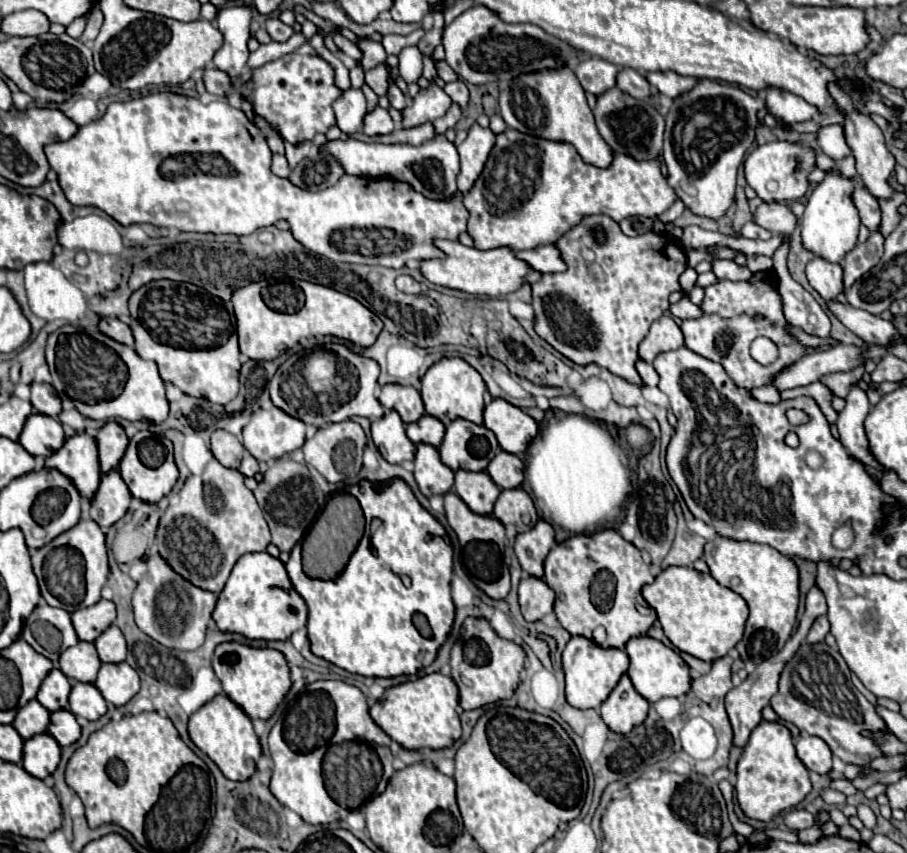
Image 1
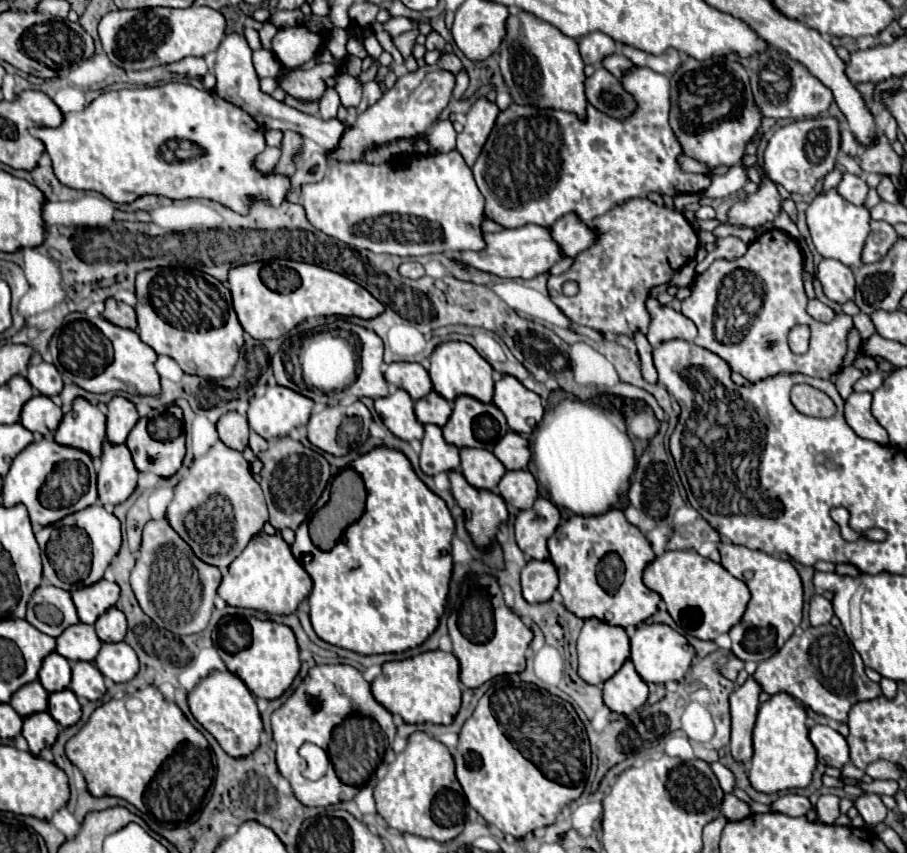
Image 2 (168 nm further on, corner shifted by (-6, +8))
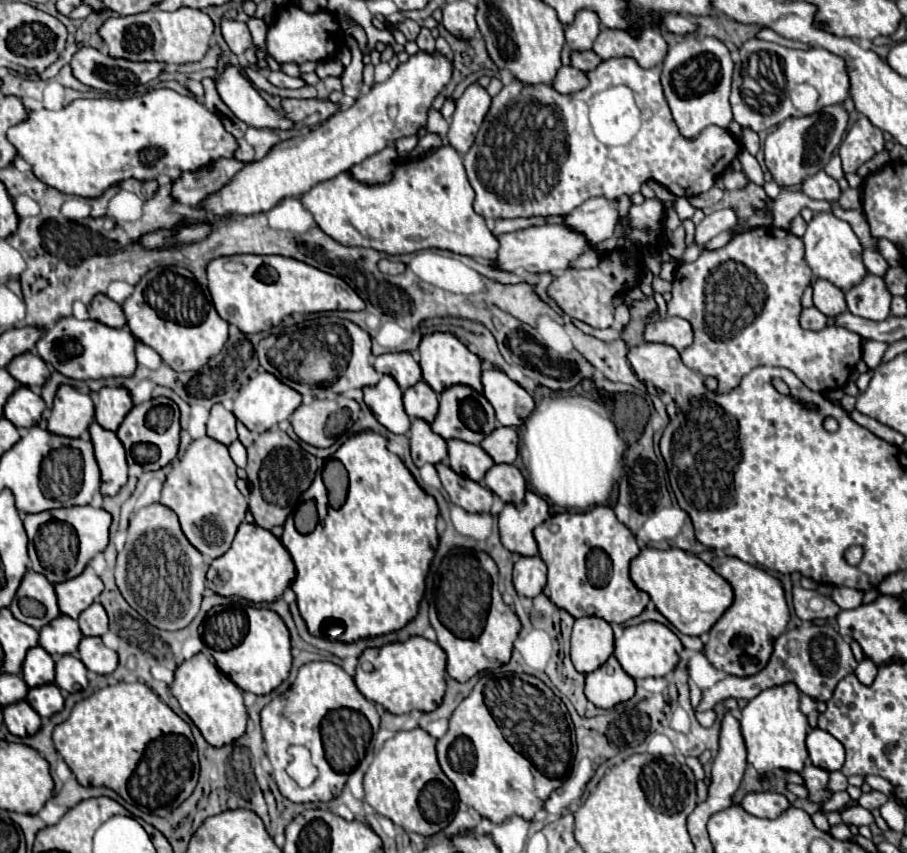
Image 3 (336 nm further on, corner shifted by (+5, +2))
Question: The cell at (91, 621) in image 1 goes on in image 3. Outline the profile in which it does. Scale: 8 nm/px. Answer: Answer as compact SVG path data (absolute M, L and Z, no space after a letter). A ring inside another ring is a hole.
M87 566L79 576L55 584L59 610L71 618L77 618L77 614L81 614L85 606L97 600L101 590L103 590L103 582L93 572L93 568Z

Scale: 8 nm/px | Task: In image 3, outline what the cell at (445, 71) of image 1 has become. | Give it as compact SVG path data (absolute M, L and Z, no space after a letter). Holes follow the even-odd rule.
M405 18L403 22L397 22L397 24L391 24L391 22L389 22L389 24L387 24L387 30L391 30L391 28L399 28L399 30L405 34L407 40L415 40L417 34L419 34L419 30L421 30L419 22L409 20L409 18Z

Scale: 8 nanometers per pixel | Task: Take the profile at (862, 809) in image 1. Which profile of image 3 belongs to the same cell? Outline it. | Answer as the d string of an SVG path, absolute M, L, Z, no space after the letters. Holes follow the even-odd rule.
M855 806L855 808L845 810L841 816L843 816L843 822L847 826L869 826L873 822L871 812L865 810L865 808L861 808L861 806Z

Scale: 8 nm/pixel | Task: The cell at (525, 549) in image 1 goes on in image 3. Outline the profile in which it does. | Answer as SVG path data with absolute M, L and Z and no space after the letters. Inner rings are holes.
M531 490L525 494L521 506L505 504L499 514L499 534L503 546L523 556L537 556L533 528L545 522L545 518L549 518L549 506Z

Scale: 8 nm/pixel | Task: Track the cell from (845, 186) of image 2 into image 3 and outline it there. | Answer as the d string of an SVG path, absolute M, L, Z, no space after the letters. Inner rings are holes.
M823 170L805 178L805 182L801 184L801 190L813 200L839 200L841 196L837 180L829 178Z

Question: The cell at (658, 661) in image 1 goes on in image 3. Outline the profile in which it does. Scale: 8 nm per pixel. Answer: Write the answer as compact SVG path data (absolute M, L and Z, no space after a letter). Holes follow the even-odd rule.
M641 622L637 626L629 626L623 630L623 636L615 640L615 658L623 666L623 670L631 678L647 678L647 676L665 676L679 662L679 652L683 650L677 634L661 622Z

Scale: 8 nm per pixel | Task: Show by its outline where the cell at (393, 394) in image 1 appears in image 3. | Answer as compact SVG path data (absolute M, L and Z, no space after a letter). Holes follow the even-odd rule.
M387 352L375 358L375 370L379 374L389 374L397 380L401 390L417 384L421 380L421 368L409 352Z

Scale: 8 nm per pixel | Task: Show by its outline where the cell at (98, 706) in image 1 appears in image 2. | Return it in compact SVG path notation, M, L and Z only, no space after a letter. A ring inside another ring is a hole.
M72 664L70 690L90 702L100 700L106 694L104 676L94 664Z

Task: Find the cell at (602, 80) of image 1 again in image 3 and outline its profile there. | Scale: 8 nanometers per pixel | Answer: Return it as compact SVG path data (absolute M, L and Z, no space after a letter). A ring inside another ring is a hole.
M579 10L571 24L565 24L565 40L571 50L591 50L601 30L601 20L591 10Z

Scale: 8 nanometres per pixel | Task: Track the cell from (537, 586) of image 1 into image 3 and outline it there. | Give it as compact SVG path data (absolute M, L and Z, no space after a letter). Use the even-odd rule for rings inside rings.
M519 556L513 570L513 584L519 596L535 598L547 580L547 566L539 556Z

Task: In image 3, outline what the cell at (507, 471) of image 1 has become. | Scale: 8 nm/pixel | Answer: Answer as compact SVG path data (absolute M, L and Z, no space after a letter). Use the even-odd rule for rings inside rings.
M499 426L495 428L489 436L485 436L481 440L481 448L497 462L515 462L517 458L517 444L519 444L519 436L517 430L511 426Z

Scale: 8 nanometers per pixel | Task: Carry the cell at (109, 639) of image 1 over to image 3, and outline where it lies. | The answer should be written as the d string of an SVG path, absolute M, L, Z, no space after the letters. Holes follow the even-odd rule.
M93 602L89 608L85 608L77 618L81 632L85 636L103 636L109 628L109 620L105 614L105 608L99 602Z

